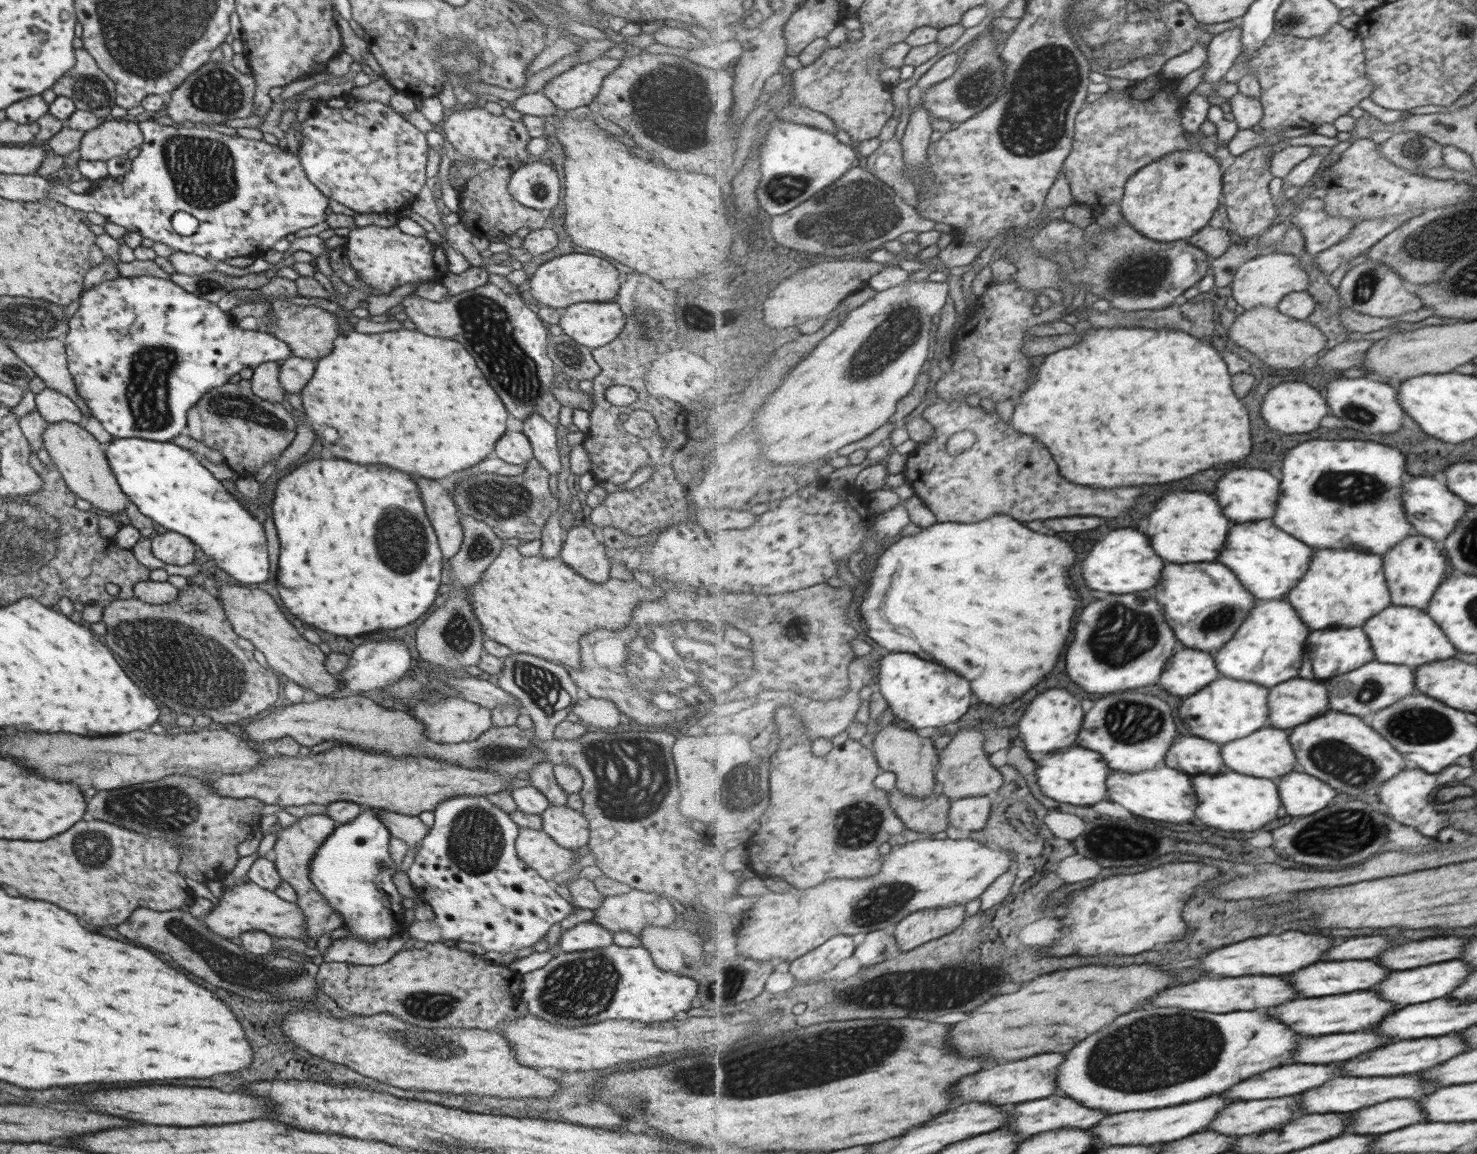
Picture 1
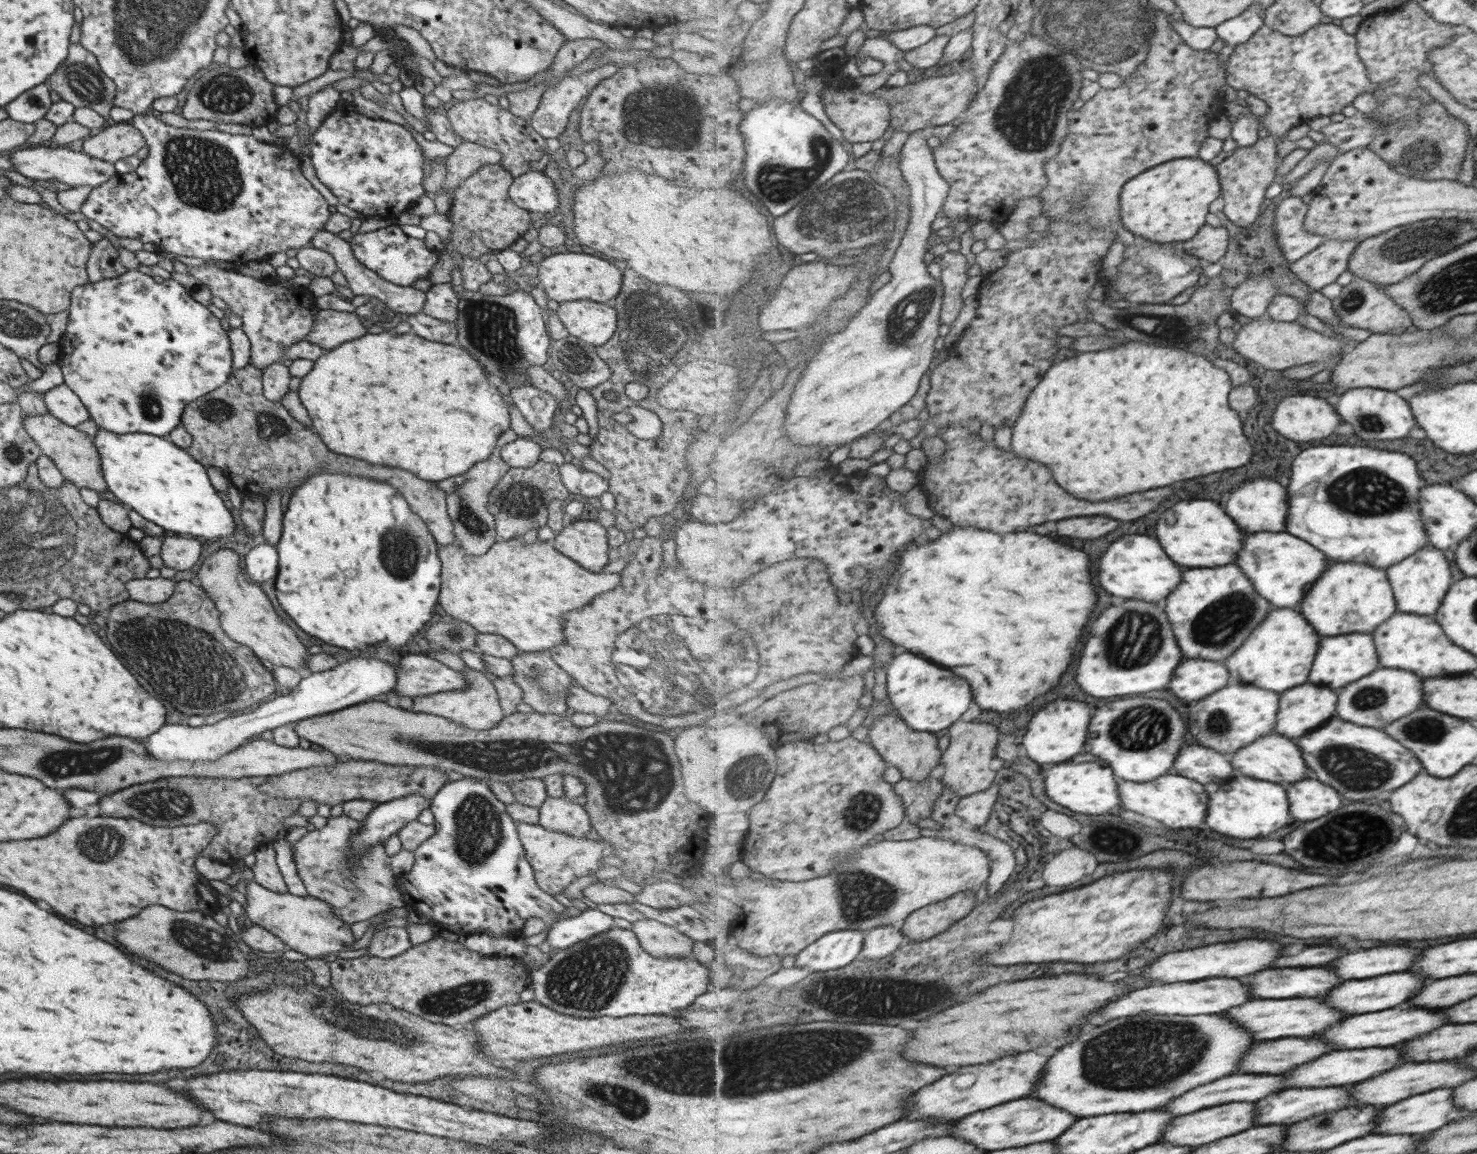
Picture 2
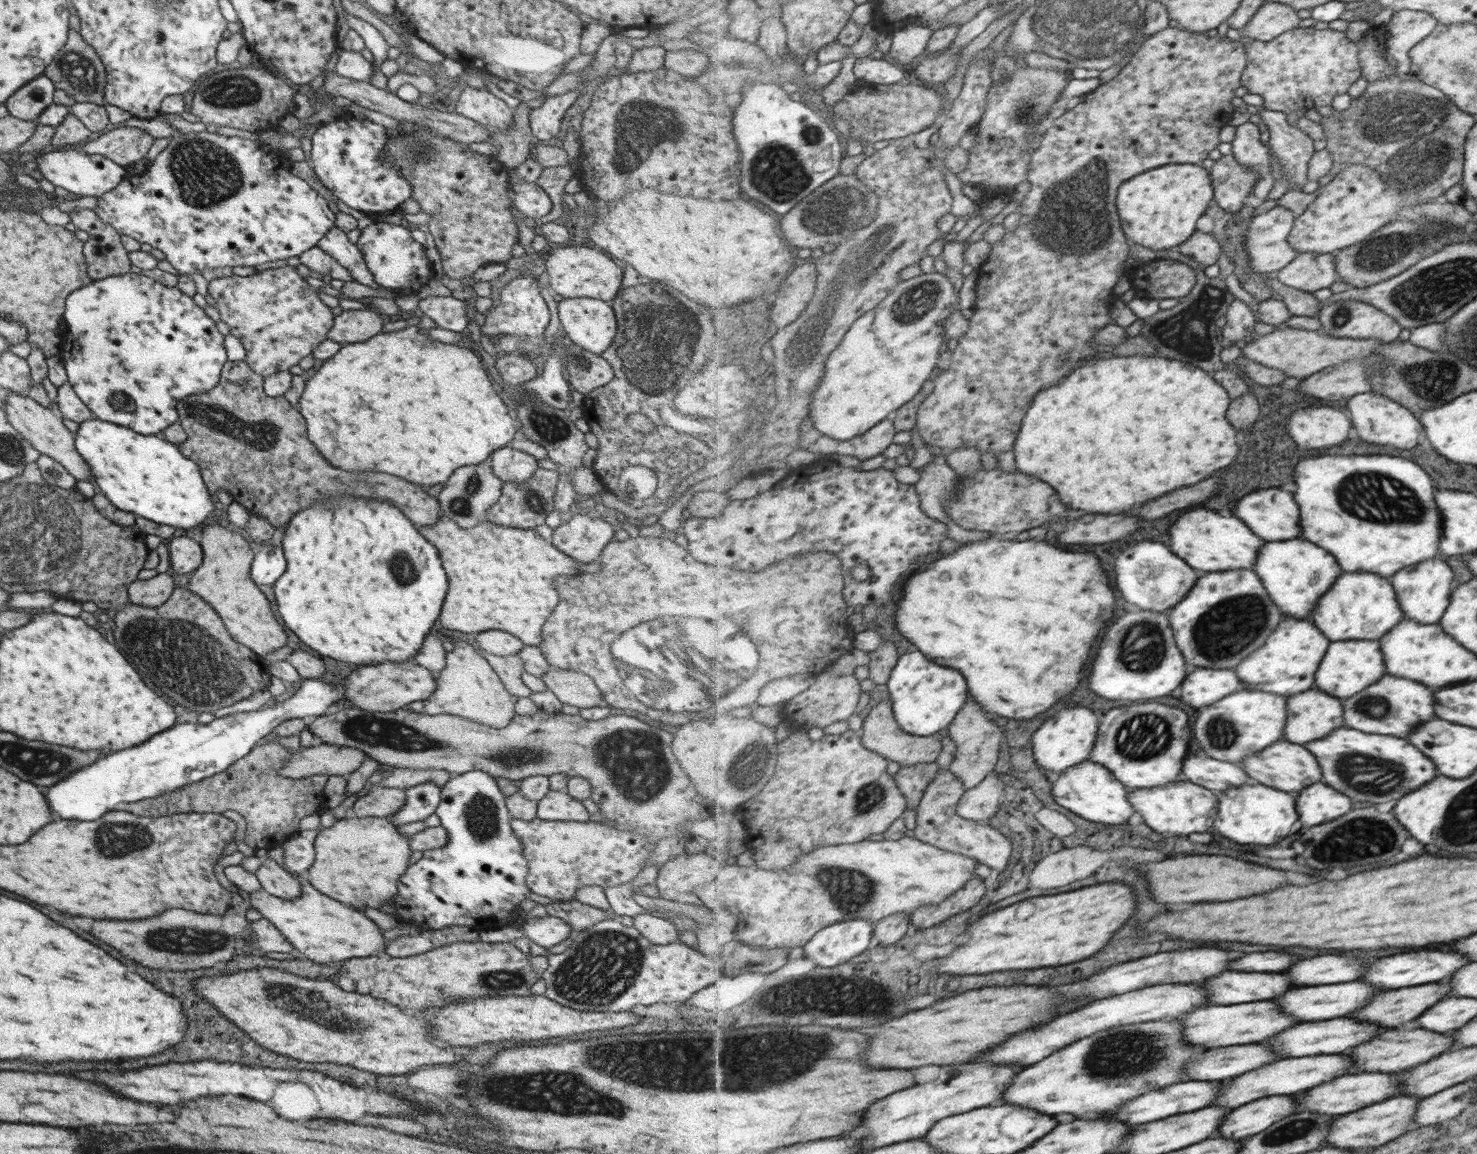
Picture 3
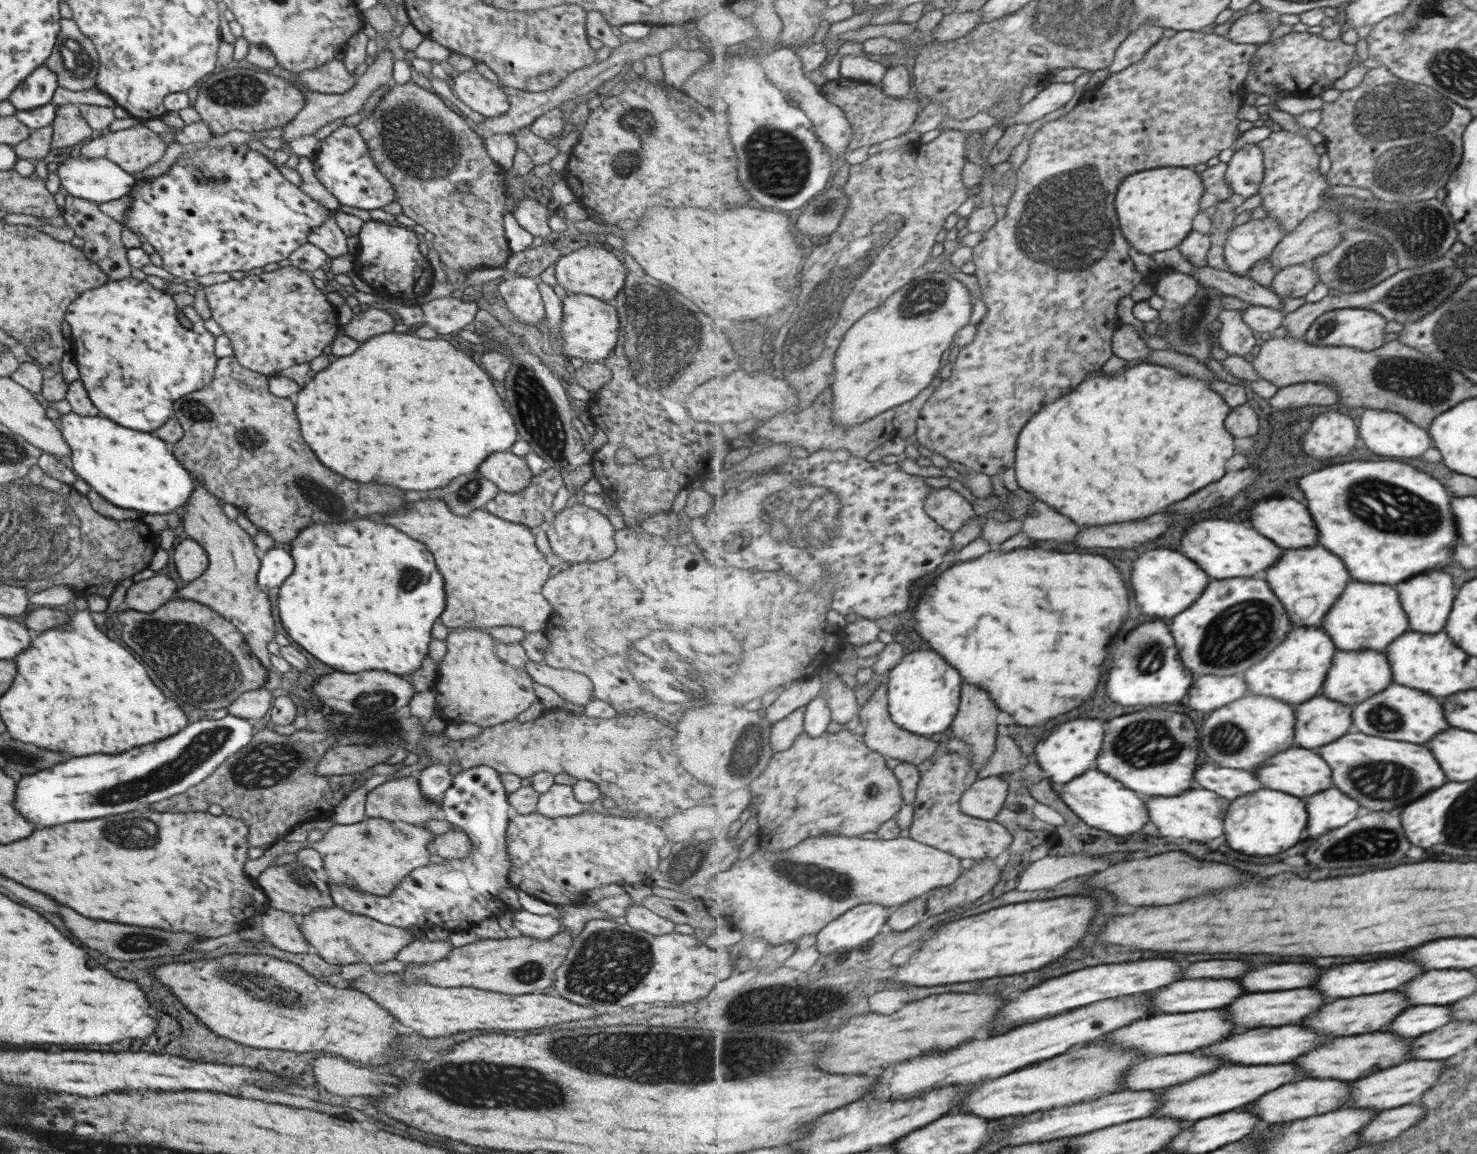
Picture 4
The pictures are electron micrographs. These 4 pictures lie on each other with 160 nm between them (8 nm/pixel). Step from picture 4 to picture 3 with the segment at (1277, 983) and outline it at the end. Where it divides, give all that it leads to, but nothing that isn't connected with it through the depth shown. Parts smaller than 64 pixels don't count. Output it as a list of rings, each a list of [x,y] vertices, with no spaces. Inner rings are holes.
[[[1317,956],[1301,960],[1287,970],[1297,986],[1321,986],[1353,982],[1365,974],[1367,964],[1357,958],[1347,956]]]

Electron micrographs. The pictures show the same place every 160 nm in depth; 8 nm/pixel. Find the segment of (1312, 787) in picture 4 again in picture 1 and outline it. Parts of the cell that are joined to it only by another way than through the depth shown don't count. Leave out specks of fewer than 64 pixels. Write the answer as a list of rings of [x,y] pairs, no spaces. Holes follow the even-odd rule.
[[[1263,728],[1257,734],[1251,734],[1249,738],[1229,742],[1229,746],[1223,748],[1223,758],[1229,768],[1241,770],[1241,774],[1253,774],[1259,778],[1281,778],[1295,770],[1298,760],[1292,742],[1289,740],[1287,730]]]

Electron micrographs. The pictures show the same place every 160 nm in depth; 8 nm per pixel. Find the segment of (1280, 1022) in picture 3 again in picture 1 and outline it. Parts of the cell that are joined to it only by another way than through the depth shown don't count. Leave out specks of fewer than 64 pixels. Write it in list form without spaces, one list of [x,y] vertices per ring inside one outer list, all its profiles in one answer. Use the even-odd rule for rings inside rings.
[[[1351,992],[1351,994],[1323,996],[1323,998],[1293,1000],[1293,1002],[1289,1002],[1289,1006],[1269,1008],[1269,1014],[1273,1014],[1273,1018],[1281,1018],[1281,1022],[1289,1022],[1289,1026],[1293,1026],[1293,1030],[1297,1030],[1301,1034],[1323,1036],[1323,1034],[1357,1032],[1363,1028],[1371,1028],[1391,1010],[1393,1010],[1393,1004],[1377,998],[1375,992]]]

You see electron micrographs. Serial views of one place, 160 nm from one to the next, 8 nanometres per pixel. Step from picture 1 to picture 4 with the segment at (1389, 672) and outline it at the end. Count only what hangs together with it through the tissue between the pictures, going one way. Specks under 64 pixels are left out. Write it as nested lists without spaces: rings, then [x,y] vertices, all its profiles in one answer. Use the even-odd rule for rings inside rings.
[[[1391,683],[1385,690],[1385,694],[1377,694],[1373,698],[1365,700],[1363,704],[1355,706],[1355,712],[1353,712],[1355,726],[1363,734],[1397,739],[1401,742],[1423,744],[1429,738],[1433,738],[1437,732],[1447,728],[1447,722],[1443,718],[1443,710],[1433,696],[1427,696],[1425,692],[1405,688],[1405,686],[1399,686],[1399,684]]]

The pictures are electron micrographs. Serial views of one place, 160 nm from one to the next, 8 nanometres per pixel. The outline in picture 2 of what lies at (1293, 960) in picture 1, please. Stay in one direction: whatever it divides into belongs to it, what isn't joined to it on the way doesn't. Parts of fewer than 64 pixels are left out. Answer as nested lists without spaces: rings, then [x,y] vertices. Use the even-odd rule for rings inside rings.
[[[1243,940],[1243,942],[1229,942],[1229,944],[1215,944],[1207,948],[1197,950],[1185,950],[1185,952],[1171,952],[1153,964],[1147,966],[1145,976],[1153,982],[1171,984],[1171,982],[1193,982],[1193,980],[1205,980],[1215,976],[1247,976],[1255,974],[1259,970],[1269,970],[1271,962],[1275,962],[1283,954],[1283,948],[1277,942],[1271,940]]]

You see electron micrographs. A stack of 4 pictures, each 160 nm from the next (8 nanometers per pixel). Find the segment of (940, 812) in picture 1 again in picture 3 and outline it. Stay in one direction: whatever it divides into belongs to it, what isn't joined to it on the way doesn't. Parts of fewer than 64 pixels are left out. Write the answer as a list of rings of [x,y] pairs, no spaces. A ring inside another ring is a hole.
[[[920,763],[908,767],[900,767],[894,775],[901,792],[908,799],[908,808],[915,810],[924,798],[929,783],[939,772],[937,763]]]

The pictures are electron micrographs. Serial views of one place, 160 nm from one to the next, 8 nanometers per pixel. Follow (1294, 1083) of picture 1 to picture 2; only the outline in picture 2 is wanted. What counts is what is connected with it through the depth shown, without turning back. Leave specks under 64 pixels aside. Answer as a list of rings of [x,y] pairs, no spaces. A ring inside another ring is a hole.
[[[1233,1073],[1232,1075],[1217,1079],[1208,1085],[1197,1086],[1189,1092],[1174,1098],[1168,1105],[1159,1107],[1158,1110],[1169,1110],[1171,1115],[1183,1116],[1194,1114],[1204,1108],[1213,1108],[1231,1102],[1257,1102],[1273,1093],[1283,1090],[1283,1078],[1281,1076],[1271,1076],[1271,1074],[1243,1074]]]

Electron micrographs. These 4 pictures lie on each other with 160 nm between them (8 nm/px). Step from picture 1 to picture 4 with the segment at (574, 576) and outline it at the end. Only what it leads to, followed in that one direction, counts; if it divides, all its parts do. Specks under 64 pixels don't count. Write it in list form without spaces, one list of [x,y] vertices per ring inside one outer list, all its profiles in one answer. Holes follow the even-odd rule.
[[[411,499],[410,503],[405,506],[403,512],[397,510],[397,512],[391,512],[391,514],[383,514],[381,518],[375,518],[374,516],[374,519],[379,519],[381,523],[389,524],[389,526],[401,531],[401,533],[408,535],[409,538],[427,544],[427,550],[429,550],[430,554],[433,556],[433,561],[435,562],[435,566],[437,566],[439,575],[441,575],[444,586],[444,609],[438,616],[443,626],[452,629],[479,628],[483,630],[488,630],[494,626],[513,626],[513,628],[521,628],[524,634],[529,634],[529,632],[541,630],[553,615],[552,606],[542,595],[542,586],[548,579],[547,575],[549,574],[549,570],[551,570],[551,566],[547,564],[546,558],[539,552],[537,547],[535,547],[534,536],[531,535],[529,527],[501,520],[493,516],[493,514],[487,513],[483,508],[475,510],[467,514],[467,516],[455,516],[455,514],[451,514],[451,510],[447,510],[447,506],[441,502],[441,499]]]

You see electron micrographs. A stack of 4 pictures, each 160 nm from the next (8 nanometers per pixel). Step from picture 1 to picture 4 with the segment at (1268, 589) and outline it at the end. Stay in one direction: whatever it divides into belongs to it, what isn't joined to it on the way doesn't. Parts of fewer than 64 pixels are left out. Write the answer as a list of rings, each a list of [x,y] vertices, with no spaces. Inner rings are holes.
[[[1323,546],[1285,550],[1283,558],[1267,572],[1267,582],[1273,586],[1275,594],[1285,602],[1289,616],[1299,626],[1321,626],[1337,598],[1345,592],[1347,584],[1353,580],[1348,567],[1341,557],[1329,552]]]

